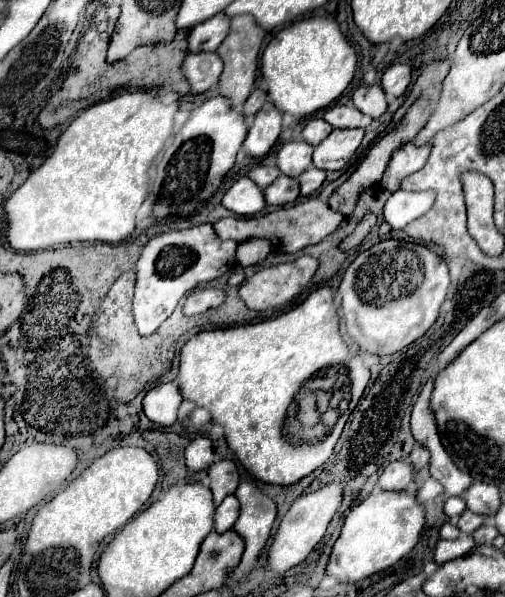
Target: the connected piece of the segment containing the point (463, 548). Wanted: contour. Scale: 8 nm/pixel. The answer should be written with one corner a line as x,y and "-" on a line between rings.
460,535
458,539
452,539
452,541
438,541
436,551
434,551
434,561
442,565
460,555
466,555
472,547
476,547
476,543
470,535

